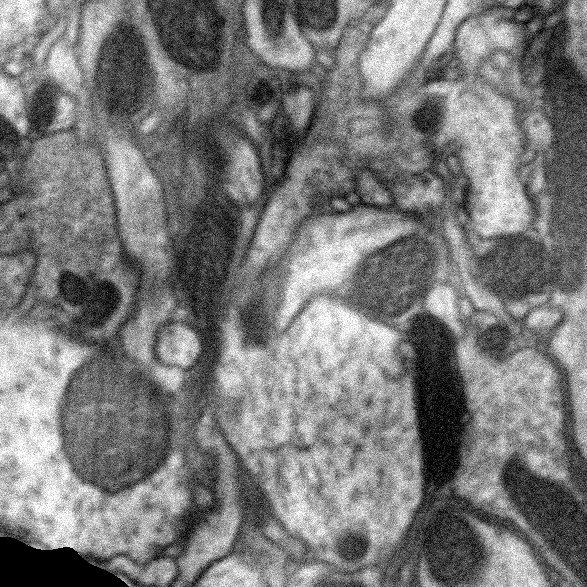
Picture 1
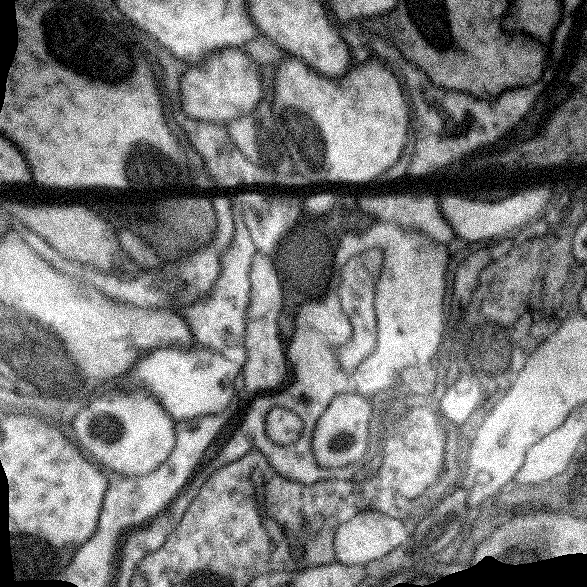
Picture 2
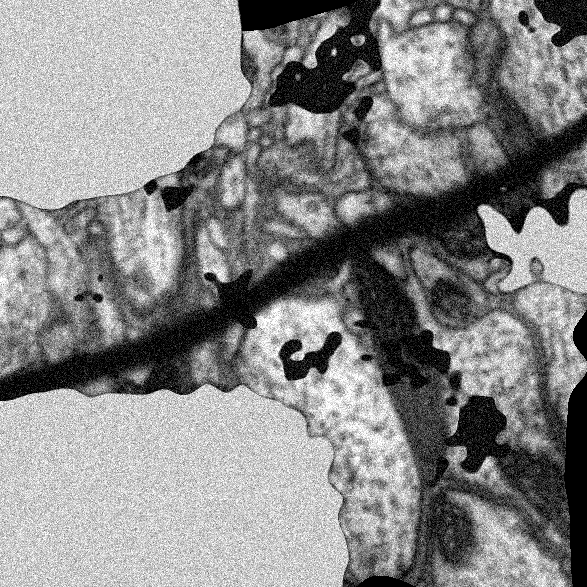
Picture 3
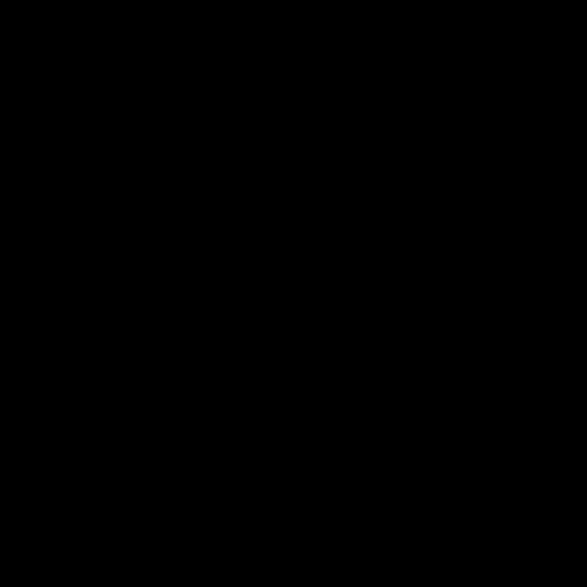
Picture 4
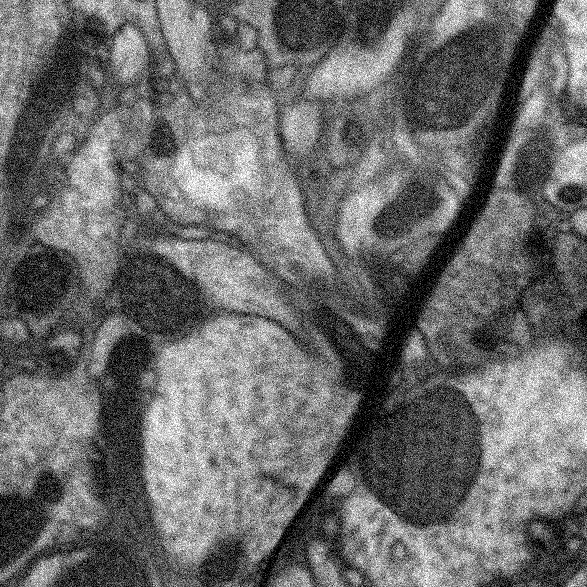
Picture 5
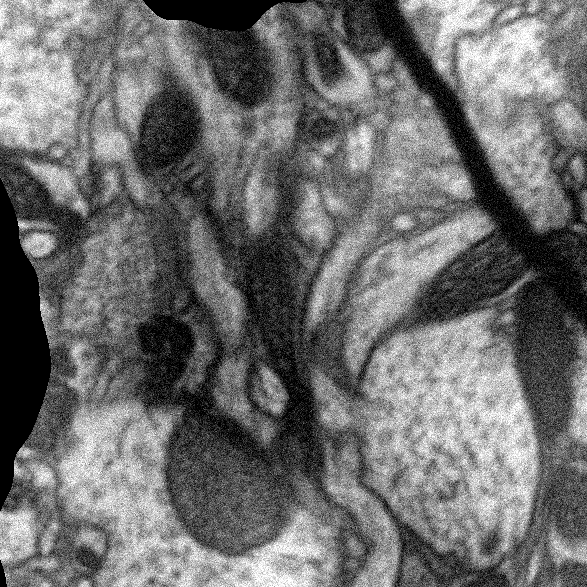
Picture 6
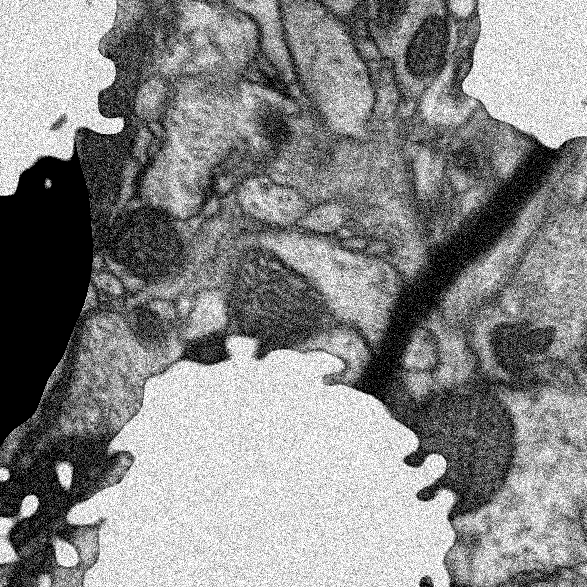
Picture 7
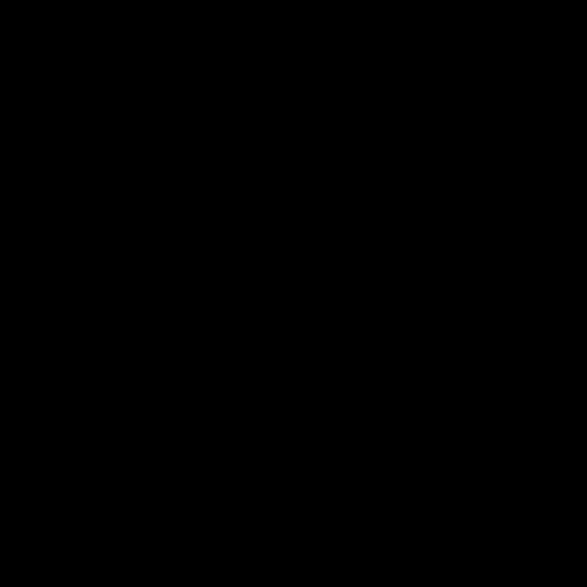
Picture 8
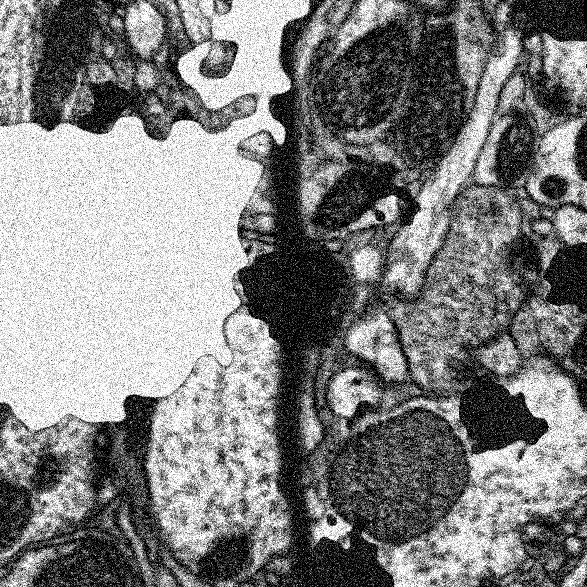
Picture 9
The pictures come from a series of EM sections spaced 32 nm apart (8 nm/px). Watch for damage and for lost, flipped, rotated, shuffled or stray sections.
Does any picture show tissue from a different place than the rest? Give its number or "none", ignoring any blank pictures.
2

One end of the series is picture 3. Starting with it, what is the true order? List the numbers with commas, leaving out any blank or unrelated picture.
3, 6, 7, 1, 5, 9

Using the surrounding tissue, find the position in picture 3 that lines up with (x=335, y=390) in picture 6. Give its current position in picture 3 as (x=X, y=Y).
(x=210, y=349)

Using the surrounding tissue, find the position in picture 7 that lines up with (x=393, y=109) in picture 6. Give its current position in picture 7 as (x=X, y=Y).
(x=397, y=142)

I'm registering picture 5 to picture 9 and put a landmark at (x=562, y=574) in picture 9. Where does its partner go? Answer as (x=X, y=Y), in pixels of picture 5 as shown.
(x=564, y=576)

